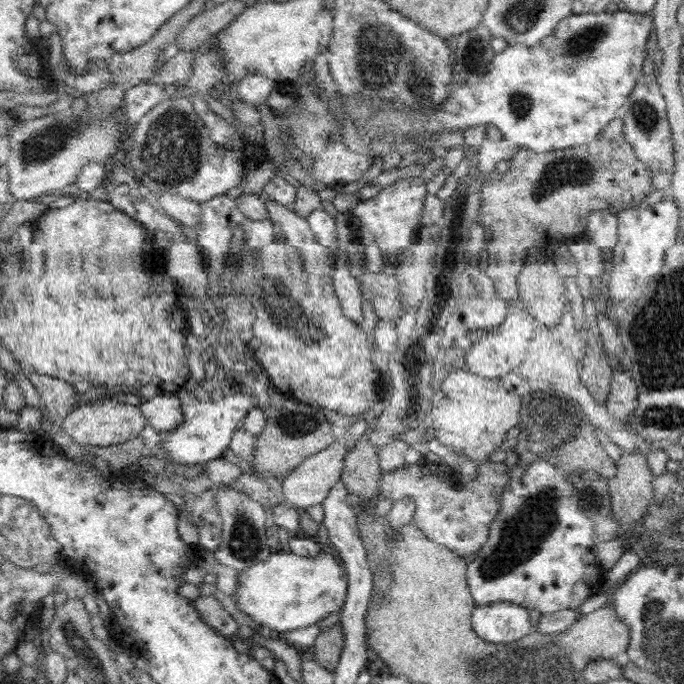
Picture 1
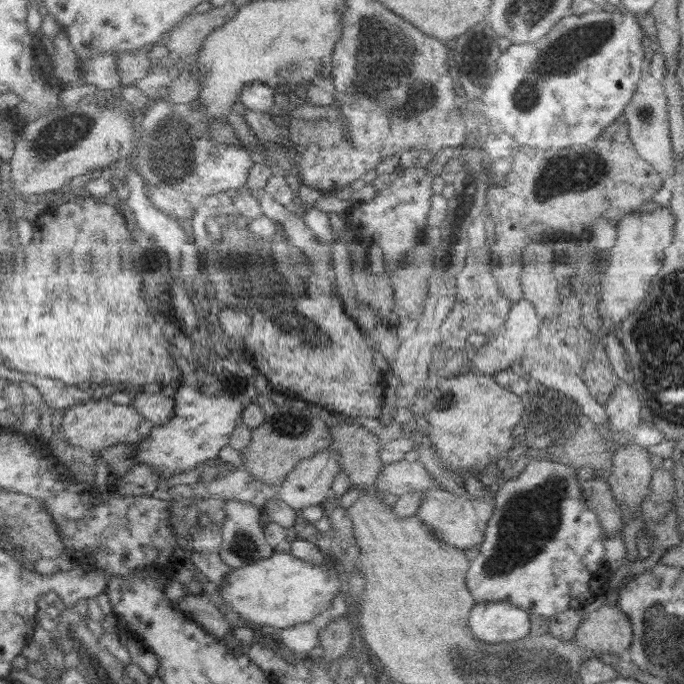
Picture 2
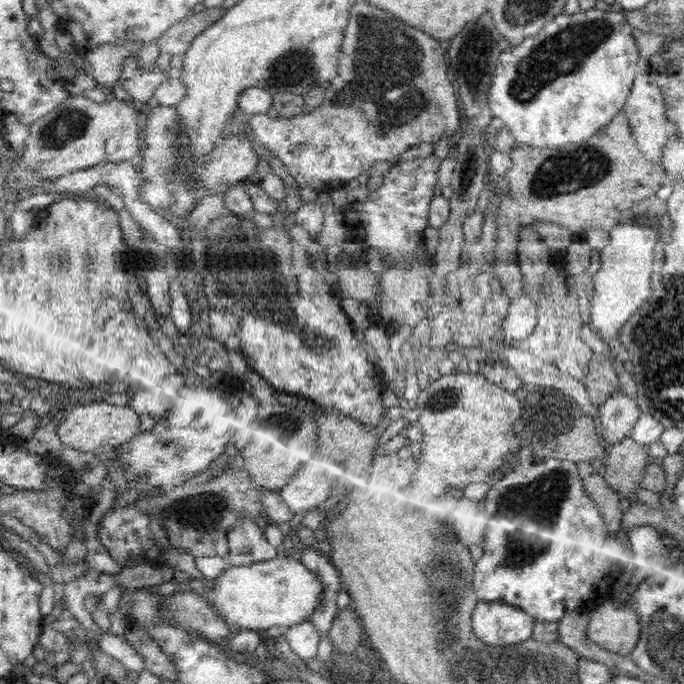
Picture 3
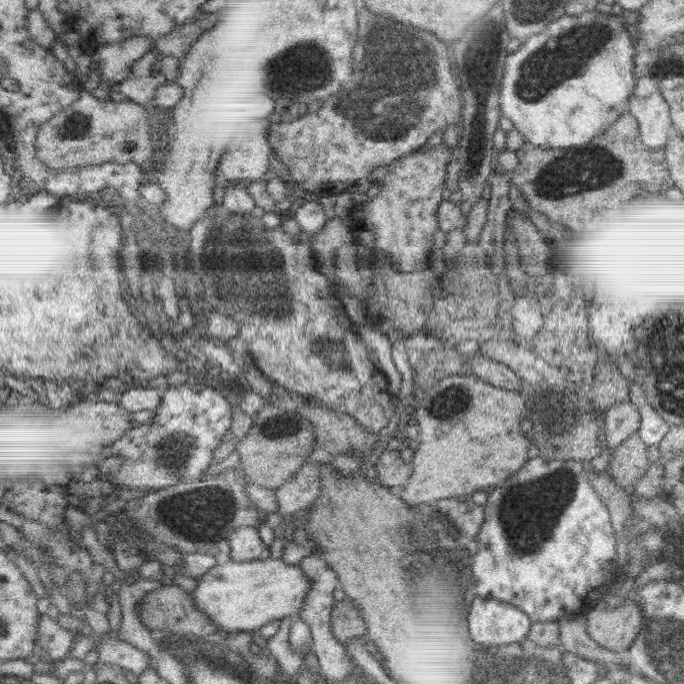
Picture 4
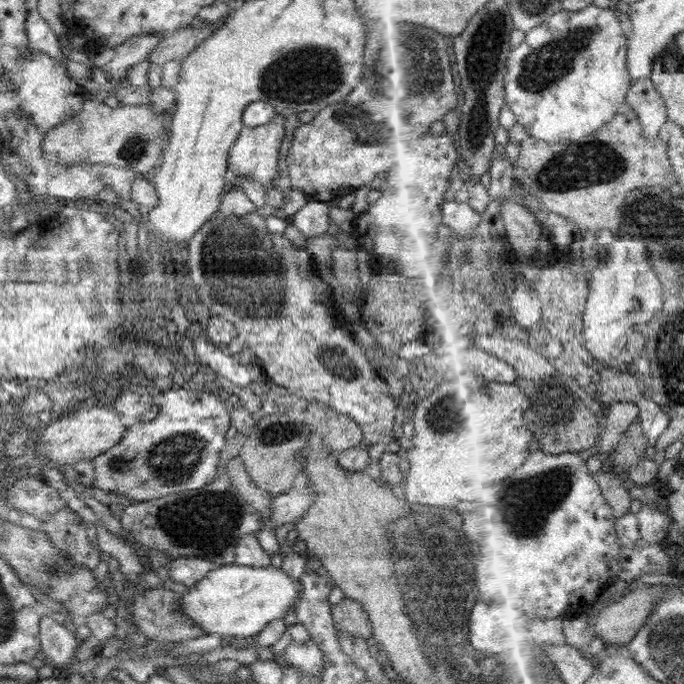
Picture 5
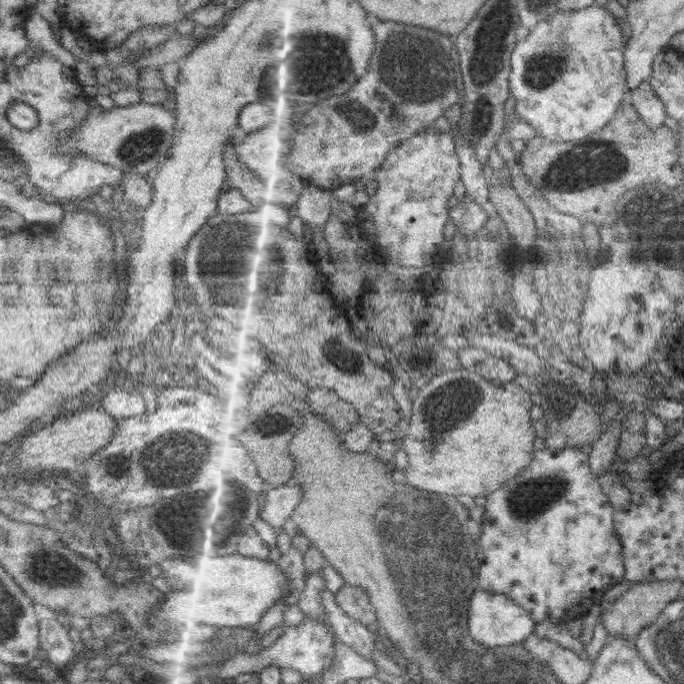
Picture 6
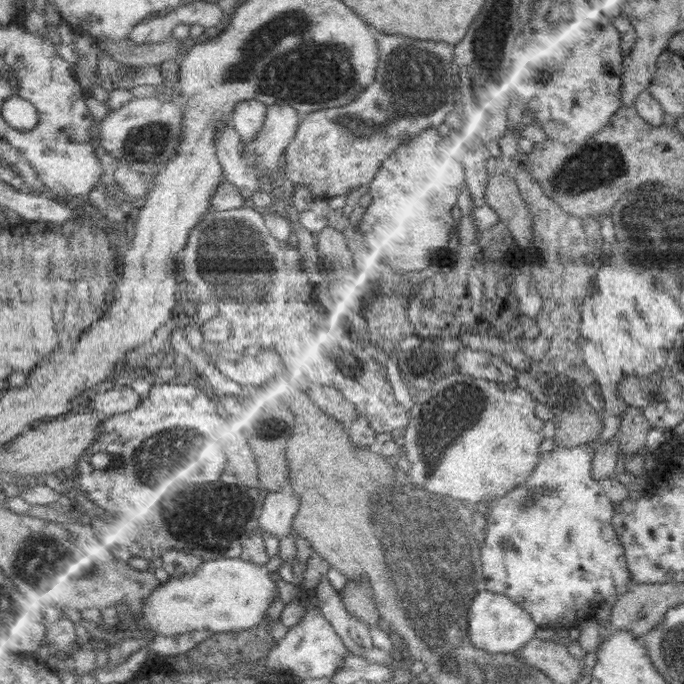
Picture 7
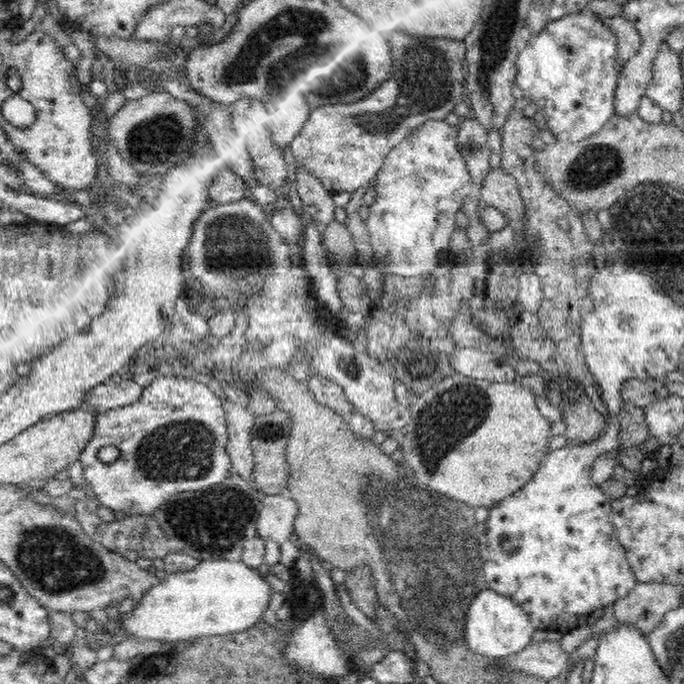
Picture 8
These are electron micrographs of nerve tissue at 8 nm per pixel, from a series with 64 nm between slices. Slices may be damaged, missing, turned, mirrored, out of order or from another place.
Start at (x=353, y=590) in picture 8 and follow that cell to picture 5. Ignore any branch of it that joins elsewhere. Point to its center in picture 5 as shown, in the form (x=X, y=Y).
(x=350, y=616)

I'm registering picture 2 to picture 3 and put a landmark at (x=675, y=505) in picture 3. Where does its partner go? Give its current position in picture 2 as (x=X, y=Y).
(x=679, y=507)

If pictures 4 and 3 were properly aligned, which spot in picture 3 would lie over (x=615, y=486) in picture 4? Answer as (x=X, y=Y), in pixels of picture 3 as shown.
(x=611, y=484)

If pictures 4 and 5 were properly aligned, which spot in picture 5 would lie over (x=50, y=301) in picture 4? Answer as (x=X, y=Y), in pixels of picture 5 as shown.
(x=51, y=306)

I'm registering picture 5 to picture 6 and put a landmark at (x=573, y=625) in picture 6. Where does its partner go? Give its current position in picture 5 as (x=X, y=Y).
(x=571, y=626)

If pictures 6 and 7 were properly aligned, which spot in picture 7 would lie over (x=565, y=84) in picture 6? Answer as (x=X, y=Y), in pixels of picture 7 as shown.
(x=567, y=87)

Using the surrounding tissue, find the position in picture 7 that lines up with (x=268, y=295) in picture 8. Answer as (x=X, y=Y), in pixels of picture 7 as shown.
(x=261, y=301)

